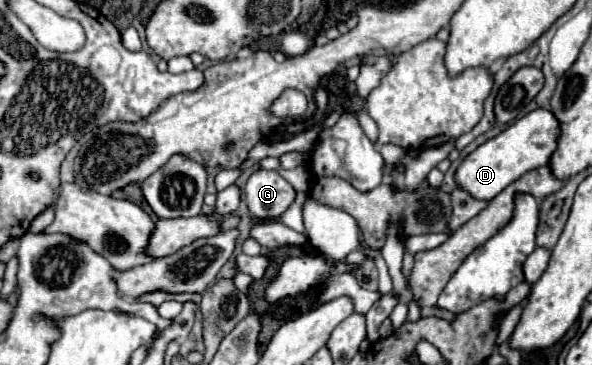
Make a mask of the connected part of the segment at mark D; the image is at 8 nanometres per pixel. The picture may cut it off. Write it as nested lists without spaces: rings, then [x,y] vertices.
[[[541,108],[533,110],[515,124],[511,124],[507,130],[503,130],[499,136],[487,140],[469,156],[465,156],[455,172],[455,182],[461,190],[469,192],[473,198],[489,202],[501,190],[505,190],[505,186],[521,178],[525,172],[549,164],[549,158],[557,148],[555,140],[557,140],[557,120],[553,118],[553,114]]]

